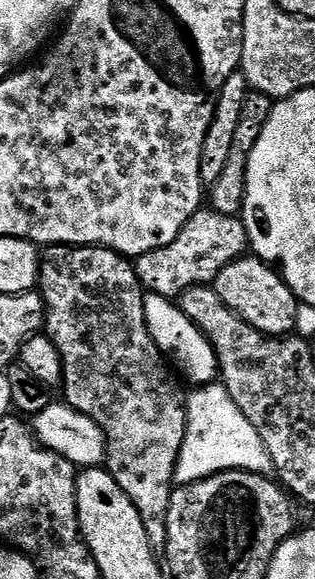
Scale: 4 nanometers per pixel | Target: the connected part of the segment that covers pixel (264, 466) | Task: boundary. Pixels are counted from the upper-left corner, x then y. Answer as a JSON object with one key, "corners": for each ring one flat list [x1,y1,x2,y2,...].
{"corners":[[222,384,193,389,186,401,188,427,176,465,177,483,197,482,211,474,219,474,221,470,249,470,252,474,265,476,273,473,272,461,258,432,254,432,254,424,242,416,242,408,234,404,230,392]]}

